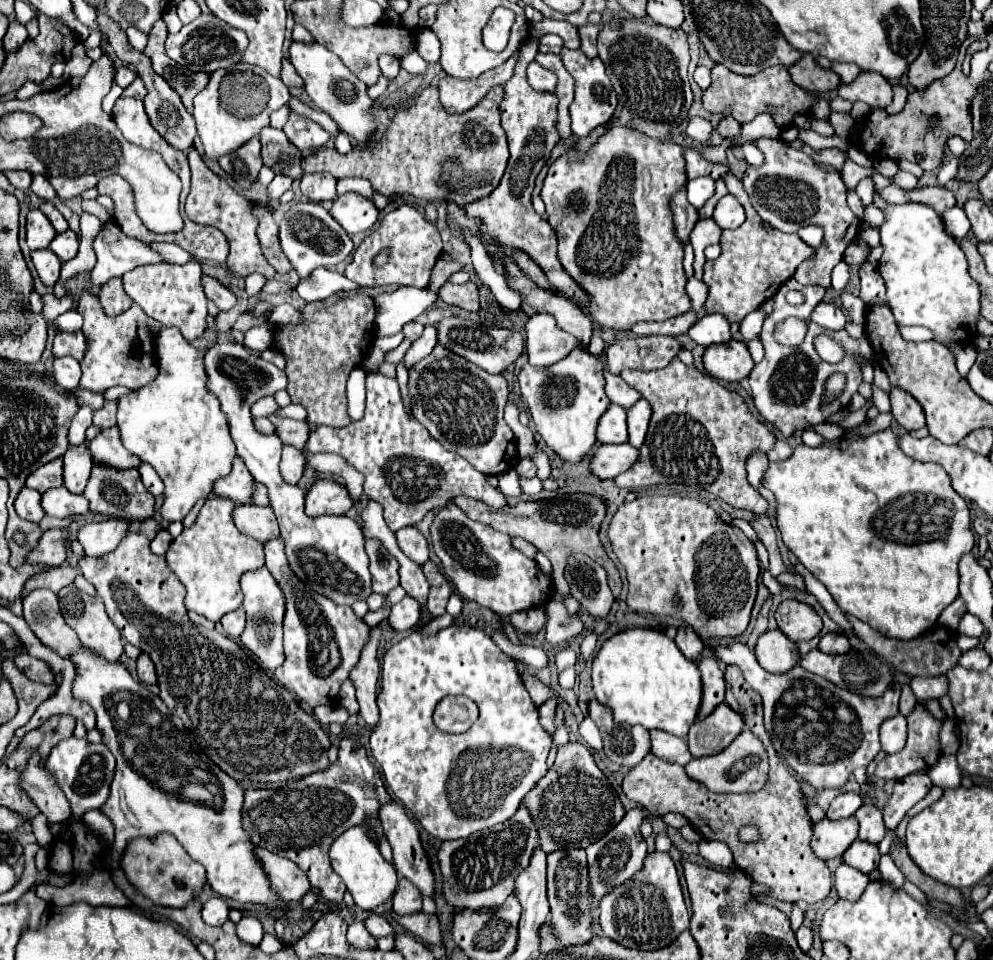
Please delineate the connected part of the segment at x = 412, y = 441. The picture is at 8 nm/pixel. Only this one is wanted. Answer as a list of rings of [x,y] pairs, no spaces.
[[[368,373],[366,377],[366,413],[360,421],[352,421],[342,429],[314,427],[310,429],[306,447],[304,477],[318,479],[318,471],[308,465],[308,455],[336,453],[358,473],[364,475],[364,493],[368,499],[378,501],[384,507],[384,519],[392,531],[400,527],[416,525],[426,511],[446,505],[454,495],[466,495],[478,499],[494,509],[508,507],[506,497],[498,487],[488,483],[488,477],[476,471],[466,459],[446,451],[436,439],[430,437],[420,421],[408,415],[402,393],[396,379],[380,373]]]

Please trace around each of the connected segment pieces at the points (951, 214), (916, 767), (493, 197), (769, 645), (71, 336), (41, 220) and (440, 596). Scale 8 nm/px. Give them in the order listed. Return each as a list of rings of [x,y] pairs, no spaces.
[[[952,207],[950,211],[946,211],[946,215],[942,215],[944,225],[946,225],[946,233],[954,239],[964,239],[970,231],[970,221],[964,213],[964,209],[960,207]]]
[[[918,707],[908,717],[908,741],[898,755],[888,755],[878,763],[876,777],[880,779],[902,779],[916,771],[928,771],[940,757],[938,733],[942,721]]]
[[[528,39],[520,47],[520,59],[516,63],[512,79],[508,79],[504,85],[504,99],[500,103],[500,113],[502,113],[502,127],[508,135],[508,145],[510,145],[510,161],[506,173],[500,185],[496,187],[496,191],[492,191],[486,199],[478,199],[466,205],[466,211],[468,215],[482,219],[482,227],[488,227],[486,231],[490,231],[490,235],[496,235],[500,243],[524,251],[544,271],[552,287],[562,291],[566,297],[578,299],[578,305],[582,309],[588,309],[590,295],[582,287],[578,287],[578,283],[570,275],[566,275],[564,267],[560,265],[556,231],[550,227],[548,221],[544,221],[534,211],[530,201],[536,175],[550,159],[550,151],[554,149],[554,145],[560,141],[560,133],[556,129],[558,97],[554,93],[534,91],[526,77],[526,67],[534,61],[536,53],[538,53],[538,39]]]
[[[780,629],[766,631],[756,643],[758,663],[768,673],[786,673],[800,661],[800,651],[794,641],[790,641]]]
[[[60,331],[54,337],[54,347],[52,347],[54,357],[70,355],[70,357],[80,361],[84,351],[86,351],[86,339],[84,339],[82,331],[76,331],[76,333],[64,333],[64,331]]]
[[[32,209],[28,213],[26,231],[28,231],[28,247],[30,249],[46,249],[56,235],[52,223],[46,219],[46,215],[40,209]]]
[[[428,561],[422,565],[422,571],[430,583],[430,593],[428,593],[428,611],[434,615],[434,617],[442,617],[446,613],[446,603],[452,595],[452,589],[450,589],[450,583],[448,579],[438,571],[438,567]]]

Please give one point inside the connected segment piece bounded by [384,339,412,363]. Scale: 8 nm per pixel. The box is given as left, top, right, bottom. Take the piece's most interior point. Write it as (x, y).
(395, 355)

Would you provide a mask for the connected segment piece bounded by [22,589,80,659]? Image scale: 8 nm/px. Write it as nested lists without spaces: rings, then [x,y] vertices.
[[[34,589],[30,595],[22,601],[24,619],[30,625],[30,629],[36,633],[36,637],[54,649],[60,657],[66,659],[74,647],[80,647],[80,639],[70,629],[58,609],[56,593],[48,589]]]

